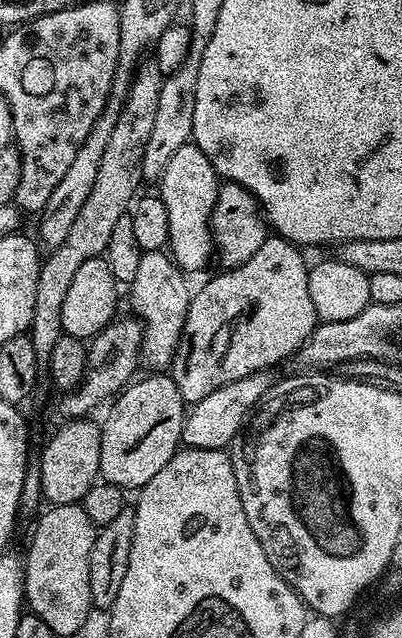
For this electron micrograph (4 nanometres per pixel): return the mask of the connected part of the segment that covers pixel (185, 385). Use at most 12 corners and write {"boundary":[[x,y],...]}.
{"boundary":[[267,238],[192,292],[186,405],[308,344],[302,248]]}

